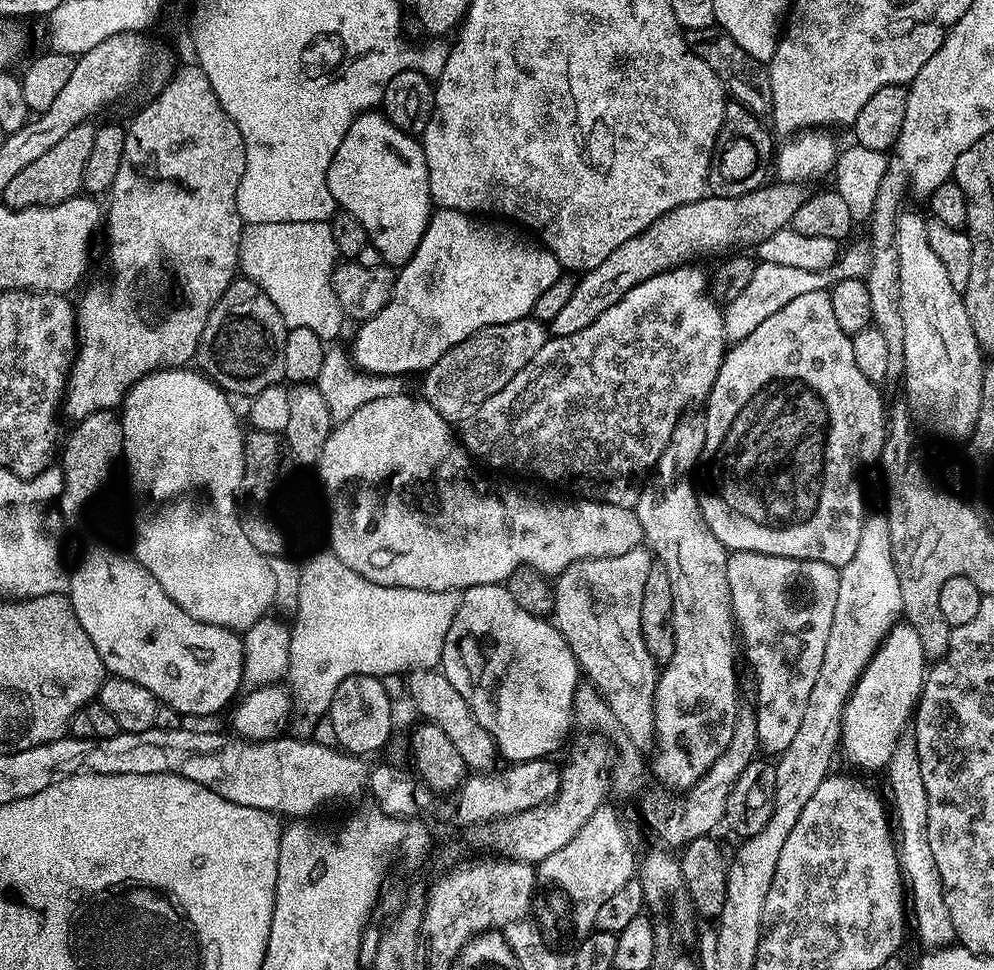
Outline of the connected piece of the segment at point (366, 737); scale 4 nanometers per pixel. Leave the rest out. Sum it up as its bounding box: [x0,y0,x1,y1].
[327,676,392,754]

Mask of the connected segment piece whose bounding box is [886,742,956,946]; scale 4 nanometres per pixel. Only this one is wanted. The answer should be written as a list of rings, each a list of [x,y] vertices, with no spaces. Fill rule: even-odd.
[[[904,742],[897,747],[896,755],[892,757],[886,775],[888,775],[888,788],[892,791],[890,808],[894,813],[895,827],[898,829],[900,870],[906,881],[907,895],[910,897],[911,919],[912,916],[916,919],[916,932],[920,935],[921,942],[928,944],[924,946],[945,945],[955,937],[956,931],[950,922],[950,910],[946,910],[944,887],[938,874],[938,866],[934,866],[934,854],[930,854],[926,786],[922,782],[922,770],[915,743]]]

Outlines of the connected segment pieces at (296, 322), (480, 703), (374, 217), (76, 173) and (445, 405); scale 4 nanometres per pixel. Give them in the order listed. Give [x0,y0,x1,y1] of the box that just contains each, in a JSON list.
[[238,221,346,342],[439,584,582,761],[328,110,434,266],[2,122,97,208],[422,318,545,421]]

